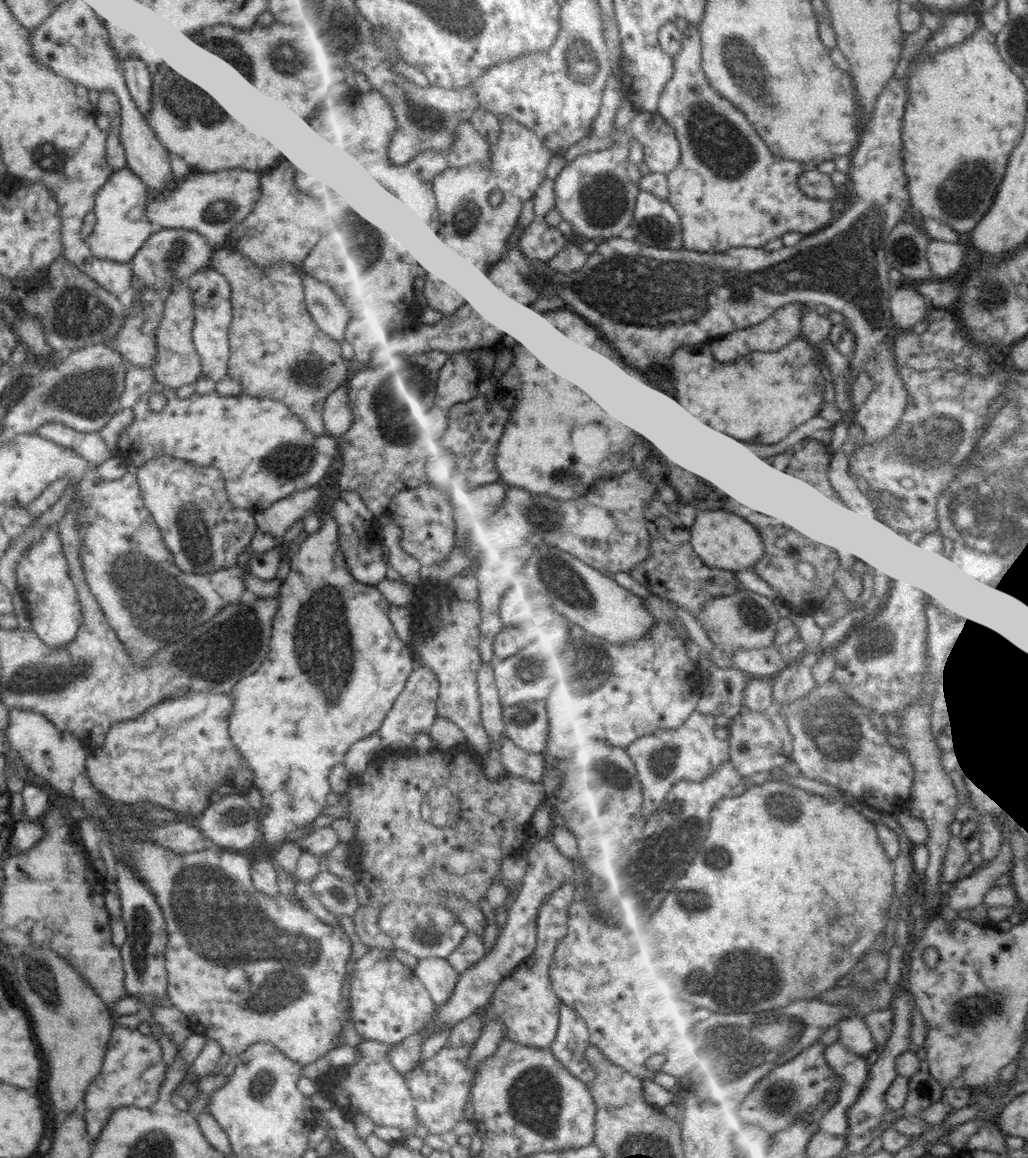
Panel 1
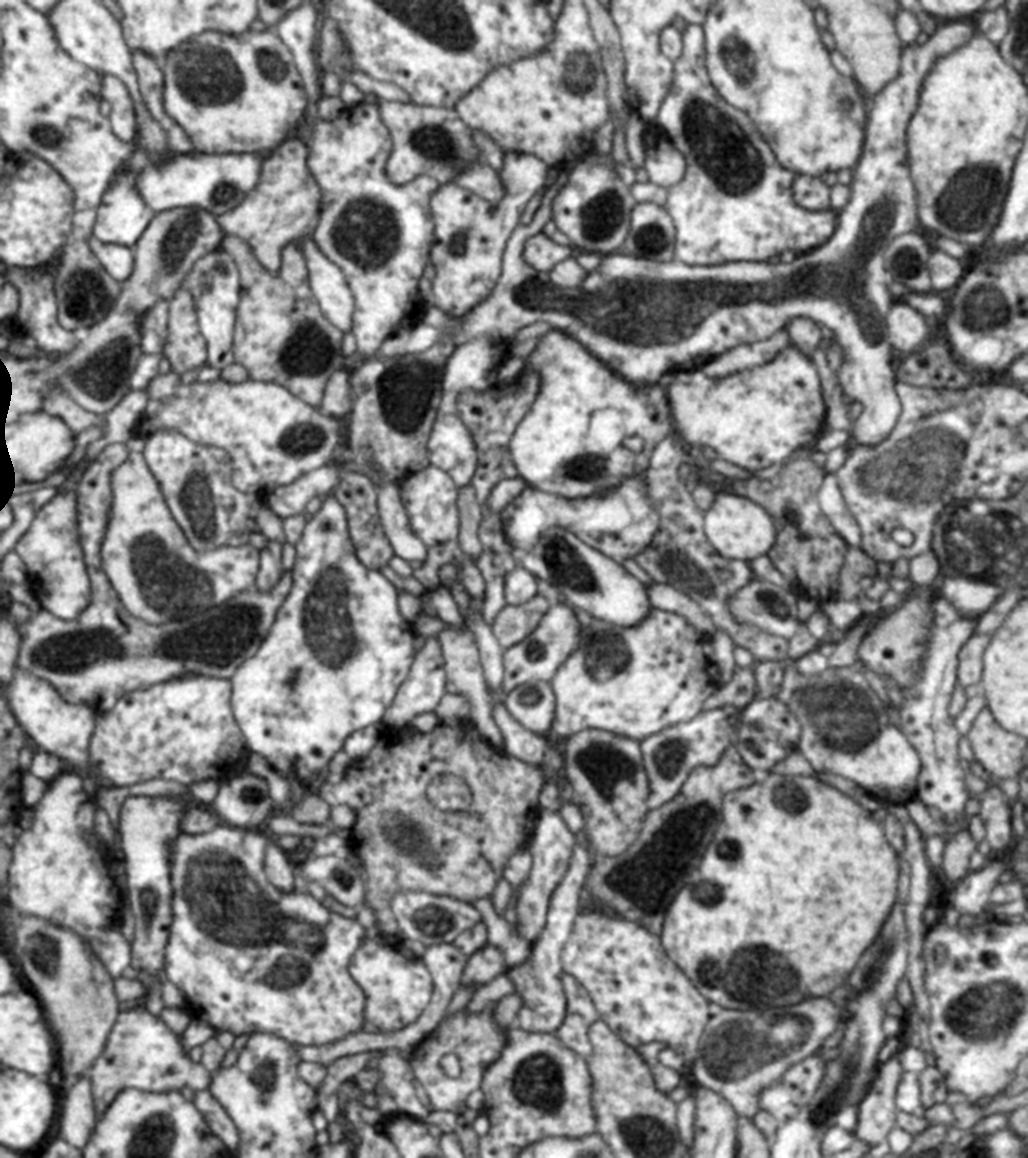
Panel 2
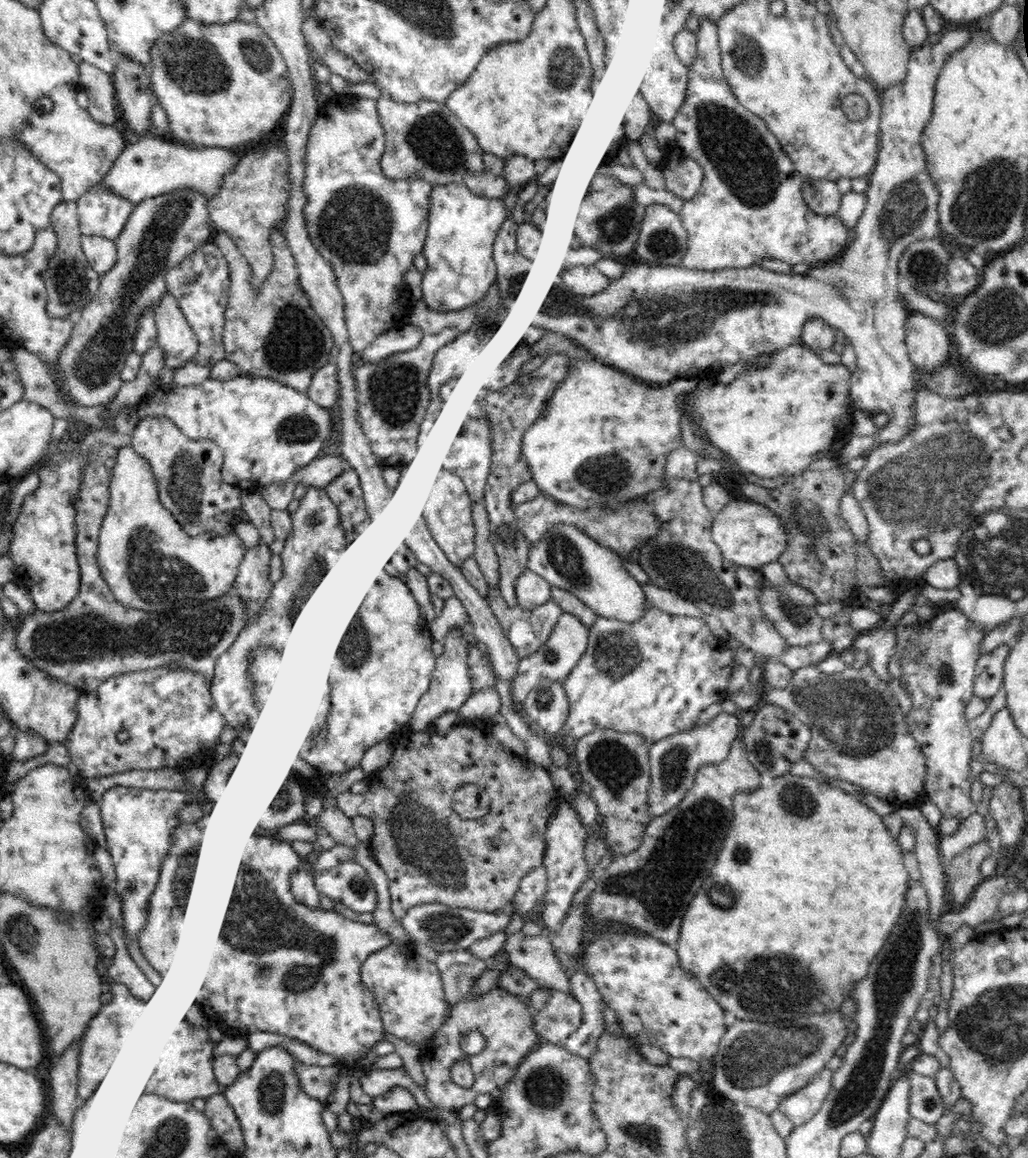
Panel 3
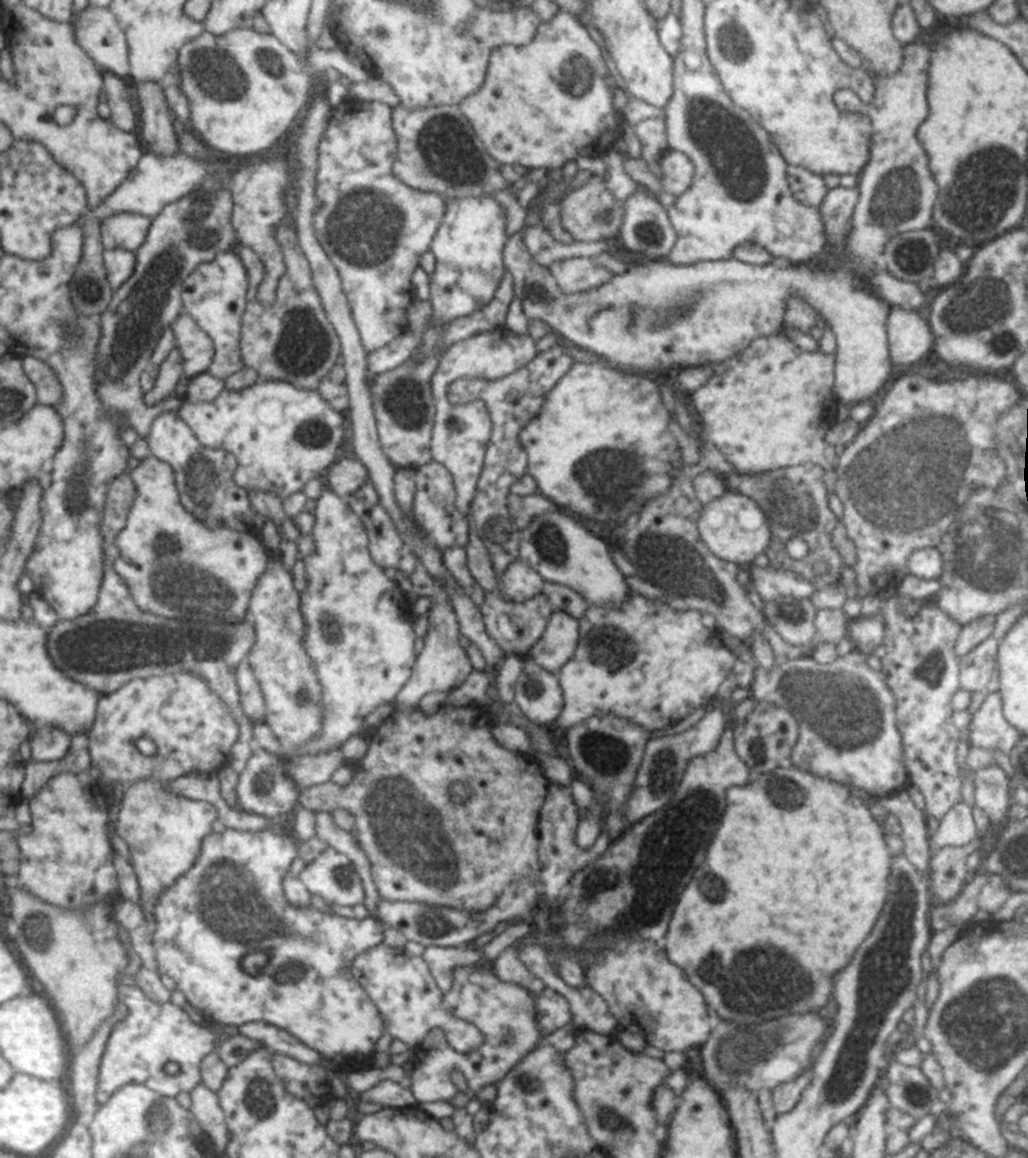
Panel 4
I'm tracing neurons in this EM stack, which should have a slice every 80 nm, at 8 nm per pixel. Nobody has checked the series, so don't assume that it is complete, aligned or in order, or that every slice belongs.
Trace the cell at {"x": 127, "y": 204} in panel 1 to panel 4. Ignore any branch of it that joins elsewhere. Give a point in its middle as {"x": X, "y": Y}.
{"x": 124, "y": 231}

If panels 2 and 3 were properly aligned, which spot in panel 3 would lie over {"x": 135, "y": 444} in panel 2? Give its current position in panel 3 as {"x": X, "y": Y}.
{"x": 122, "y": 437}

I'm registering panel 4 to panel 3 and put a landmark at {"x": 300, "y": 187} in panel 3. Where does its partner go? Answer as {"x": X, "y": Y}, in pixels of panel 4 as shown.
{"x": 312, "y": 193}

